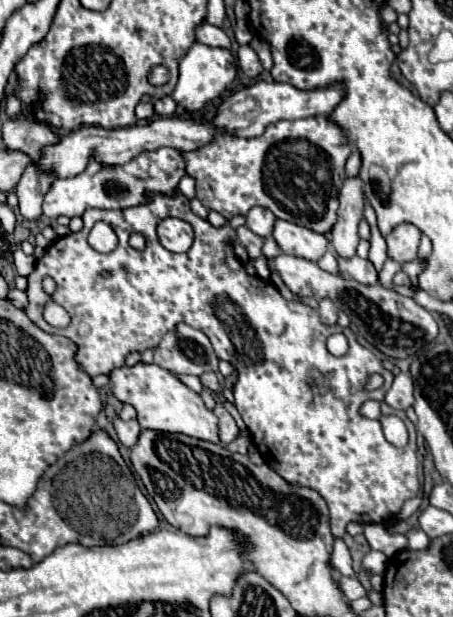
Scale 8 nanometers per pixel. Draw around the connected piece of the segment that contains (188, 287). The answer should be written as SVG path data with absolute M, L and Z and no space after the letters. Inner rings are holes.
M175 190L171 196L167 194L145 194L145 196L149 196L151 200L149 204L141 204L125 210L85 210L83 230L57 238L53 244L47 246L43 258L37 260L35 270L29 274L29 284L27 284L29 306L25 308L25 314L31 318L31 322L35 322L41 330L49 334L59 334L69 338L77 346L75 362L91 378L99 374L109 374L111 370L121 368L129 352L143 352L147 348L155 348L161 342L161 338L169 330L173 330L179 322L199 328L201 332L209 336L217 358L231 362L239 374L233 386L235 406L243 422L251 430L251 438L257 450L261 452L263 460L287 482L313 488L325 498L331 512L331 532L335 538L345 534L347 522L385 524L393 520L397 512L401 510L401 504L417 496L419 472L421 472L421 462L415 454L417 452L415 426L409 422L403 410L393 410L391 406L383 402L383 396L393 382L393 374L385 370L383 366L379 368L381 360L377 360L377 356L369 348L361 346L349 328L325 326L313 308L309 308L303 302L283 298L273 283L259 276L247 274L243 262L239 262L239 258L233 252L233 242L237 240L235 228L231 228L229 224L215 228L205 218L199 218L197 214L193 214L189 208L189 200L181 194L181 190ZM169 216L189 222L195 230L195 242L185 254L173 254L165 250L157 240L155 228L161 220ZM99 220L109 224L119 238L117 250L109 254L97 252L87 242L87 236L93 224ZM135 232L145 236L145 250L135 250L129 246L129 238ZM101 272L107 272L107 276L103 278ZM47 276L53 278L57 284L53 294L47 294L43 290L43 280ZM49 300L61 304L69 312L71 324L67 328L59 330L45 322L43 308L47 306ZM335 332L345 334L349 340L347 354L339 358L329 354L325 346L327 336ZM377 372L381 372L381 376L385 378L385 384L379 390L365 390L369 376ZM371 398L381 402L383 416L395 414L405 422L409 430L407 446L399 448L389 444L383 436L381 422L363 418L359 414L359 406Z

